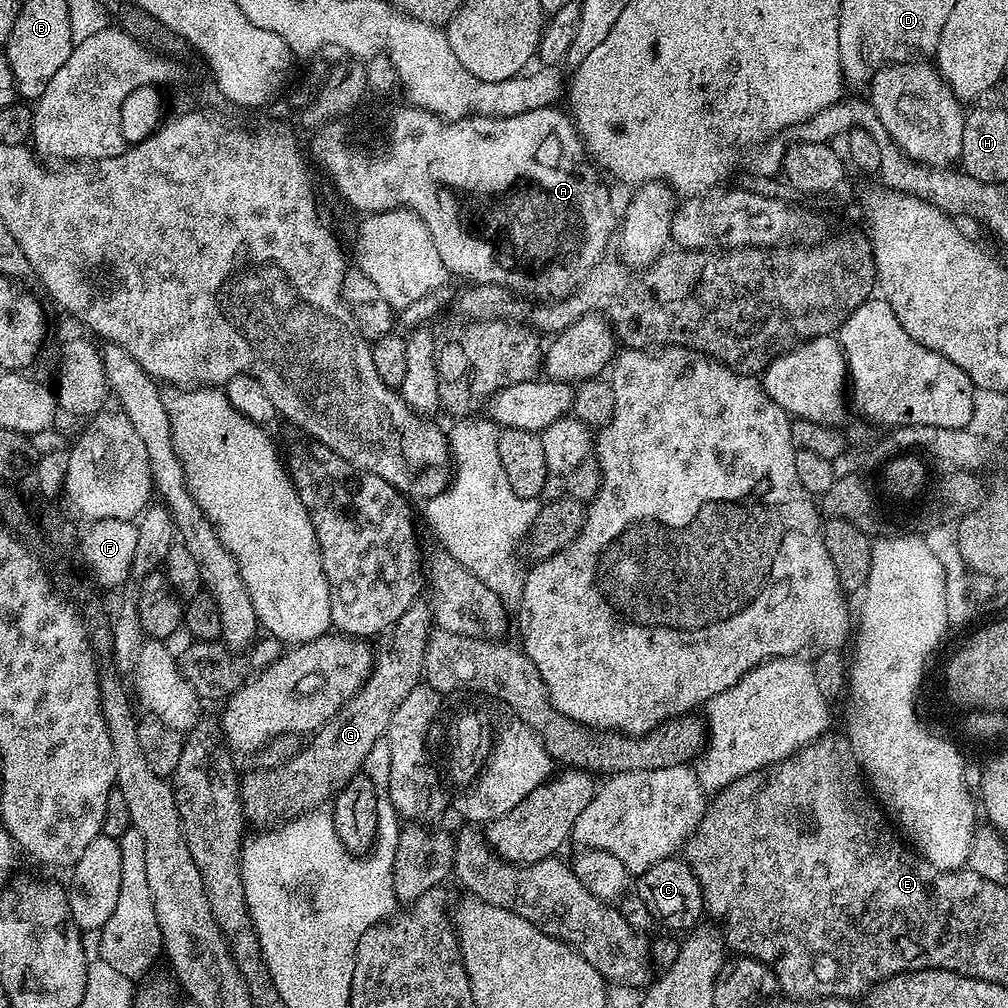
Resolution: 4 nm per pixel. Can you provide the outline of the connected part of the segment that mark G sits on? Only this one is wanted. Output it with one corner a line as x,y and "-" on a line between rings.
417,602
409,606
406,614
398,618
385,632
381,632
374,644
372,669
366,682
344,703
334,715
303,745
299,754
276,769
253,770
243,773
240,782
240,806
244,810
244,819
249,825
257,824
257,829
264,830
269,826
279,825
293,816
301,816
321,807
324,799
331,797
347,780
351,780
363,769
366,756
375,744
385,739
390,718
394,710
421,683
424,675
424,654
428,636
434,630
432,609
427,603

